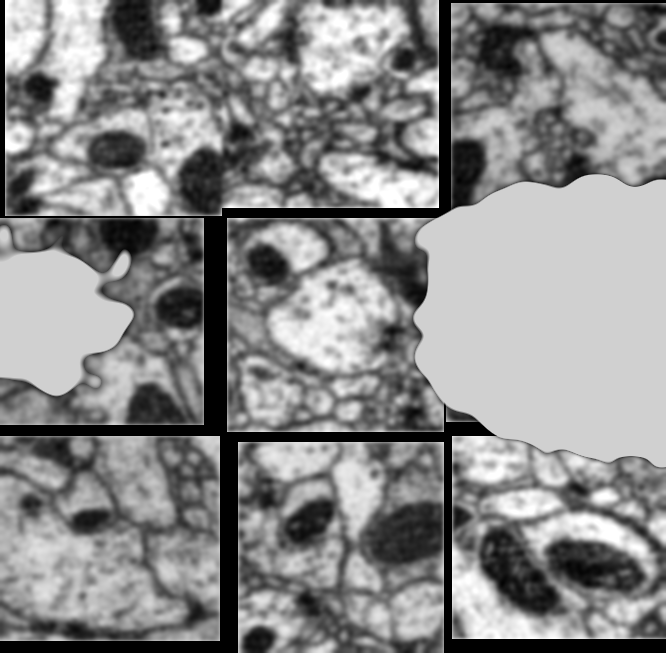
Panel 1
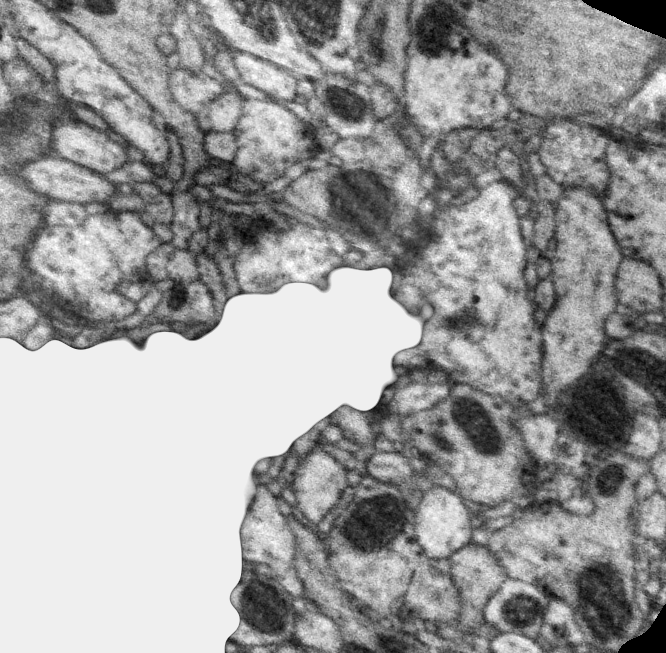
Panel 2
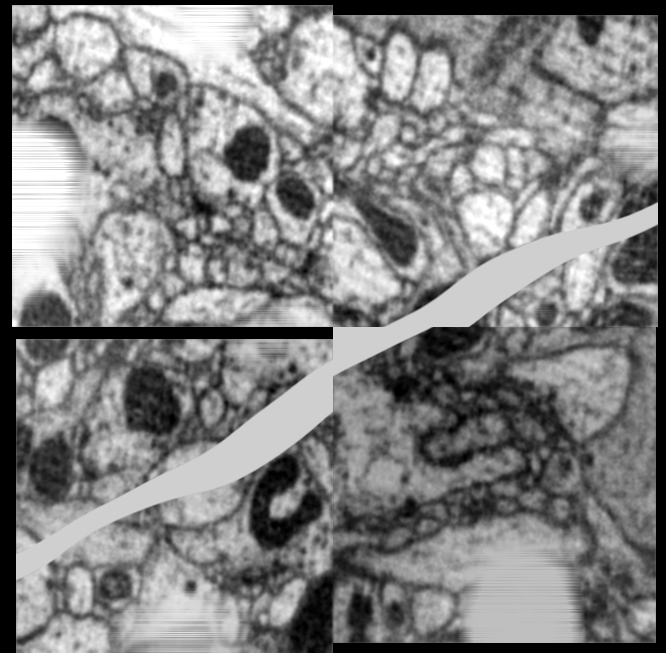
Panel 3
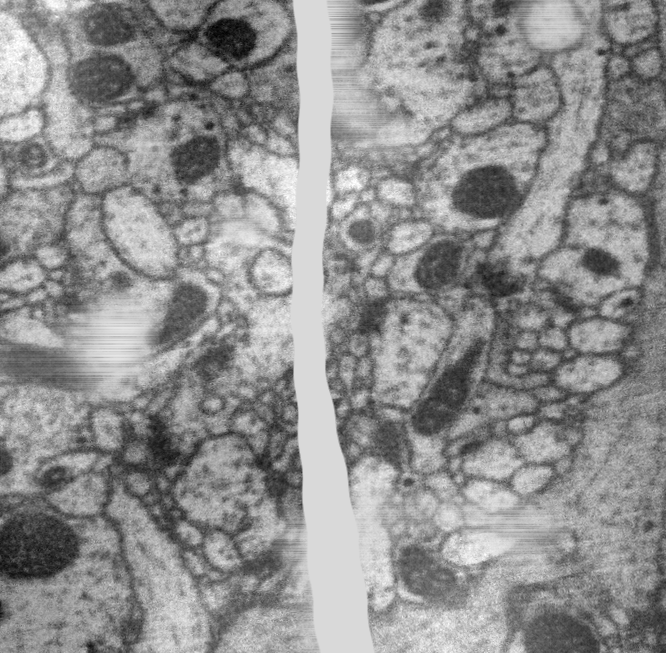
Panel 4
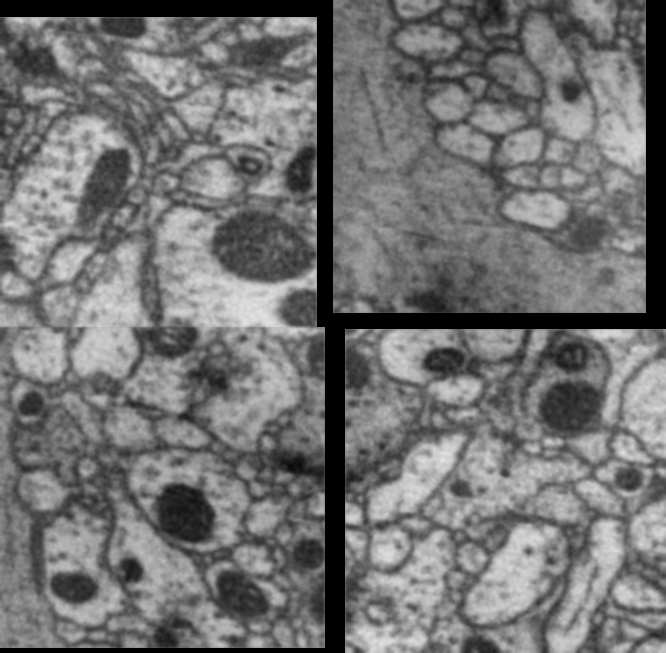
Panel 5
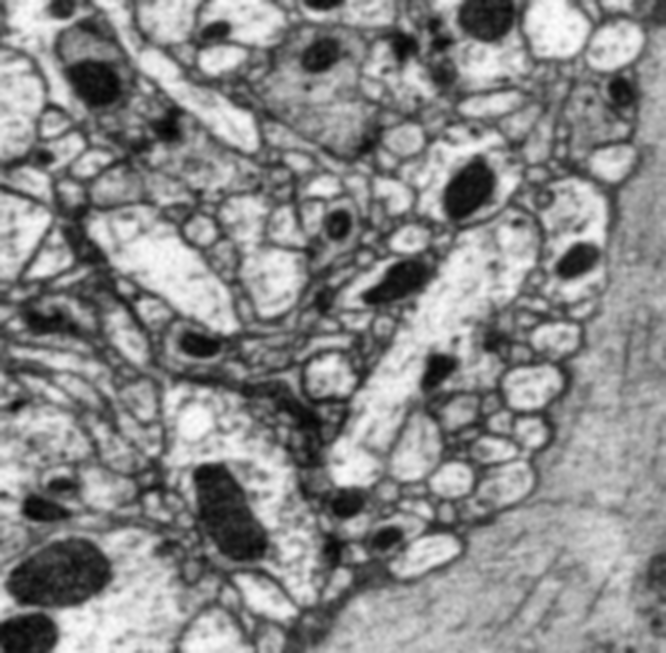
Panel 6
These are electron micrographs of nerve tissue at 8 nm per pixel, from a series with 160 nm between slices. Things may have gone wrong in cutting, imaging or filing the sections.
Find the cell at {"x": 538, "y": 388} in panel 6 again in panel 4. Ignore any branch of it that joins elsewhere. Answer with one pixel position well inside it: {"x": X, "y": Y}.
{"x": 585, "y": 374}

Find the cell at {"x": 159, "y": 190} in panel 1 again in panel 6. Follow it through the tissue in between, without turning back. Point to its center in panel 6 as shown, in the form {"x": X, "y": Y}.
{"x": 139, "y": 243}

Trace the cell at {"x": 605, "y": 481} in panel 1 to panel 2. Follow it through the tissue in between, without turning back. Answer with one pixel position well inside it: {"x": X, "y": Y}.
{"x": 192, "y": 91}

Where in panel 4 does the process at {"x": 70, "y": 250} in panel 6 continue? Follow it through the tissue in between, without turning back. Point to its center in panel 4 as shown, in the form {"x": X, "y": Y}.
{"x": 19, "y": 278}

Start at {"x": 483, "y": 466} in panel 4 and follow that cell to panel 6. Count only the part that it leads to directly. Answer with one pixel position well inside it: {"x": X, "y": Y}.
{"x": 488, "y": 450}

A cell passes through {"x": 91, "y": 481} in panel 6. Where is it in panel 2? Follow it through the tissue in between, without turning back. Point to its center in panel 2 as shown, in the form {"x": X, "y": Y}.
{"x": 637, "y": 283}

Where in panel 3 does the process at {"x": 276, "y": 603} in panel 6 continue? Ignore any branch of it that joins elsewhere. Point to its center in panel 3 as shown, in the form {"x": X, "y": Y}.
{"x": 370, "y": 462}

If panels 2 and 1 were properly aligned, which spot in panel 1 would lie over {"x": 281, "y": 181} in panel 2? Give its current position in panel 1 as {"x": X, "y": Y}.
{"x": 222, "y": 201}

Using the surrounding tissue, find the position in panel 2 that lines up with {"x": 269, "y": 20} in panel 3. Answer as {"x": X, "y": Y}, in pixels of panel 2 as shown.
{"x": 24, "y": 327}

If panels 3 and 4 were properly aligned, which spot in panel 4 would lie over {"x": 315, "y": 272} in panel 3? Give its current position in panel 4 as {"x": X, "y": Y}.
{"x": 377, "y": 299}

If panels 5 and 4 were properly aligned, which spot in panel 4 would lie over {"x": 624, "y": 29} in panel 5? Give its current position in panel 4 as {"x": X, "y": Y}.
{"x": 371, "y": 369}

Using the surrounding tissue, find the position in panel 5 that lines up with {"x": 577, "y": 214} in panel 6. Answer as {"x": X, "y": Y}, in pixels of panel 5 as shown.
{"x": 77, "y": 541}

